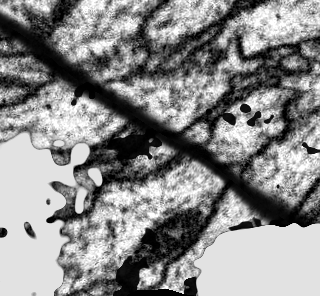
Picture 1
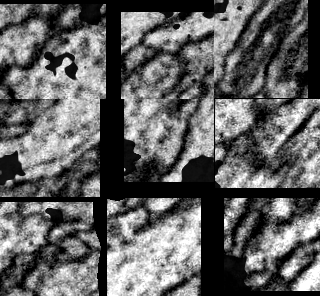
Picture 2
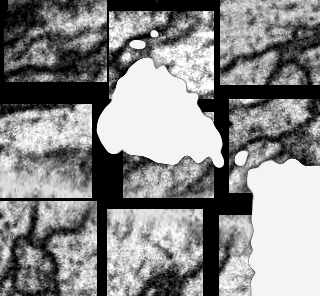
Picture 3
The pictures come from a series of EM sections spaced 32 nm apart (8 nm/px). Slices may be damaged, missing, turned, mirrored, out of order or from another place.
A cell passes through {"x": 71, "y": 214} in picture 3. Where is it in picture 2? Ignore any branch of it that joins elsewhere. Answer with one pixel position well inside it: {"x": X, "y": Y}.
{"x": 17, "y": 47}

